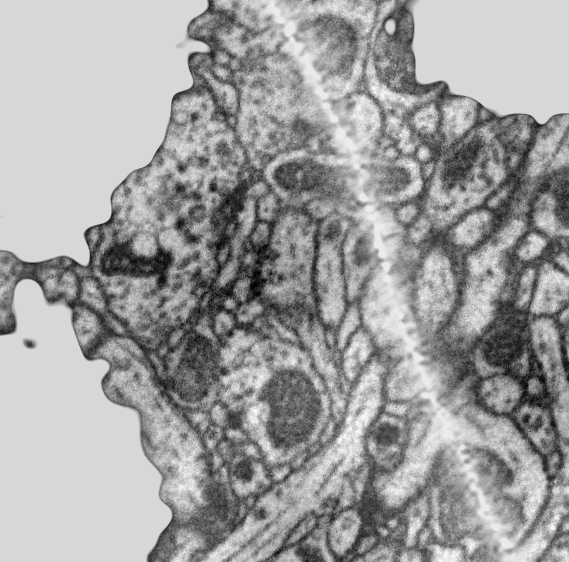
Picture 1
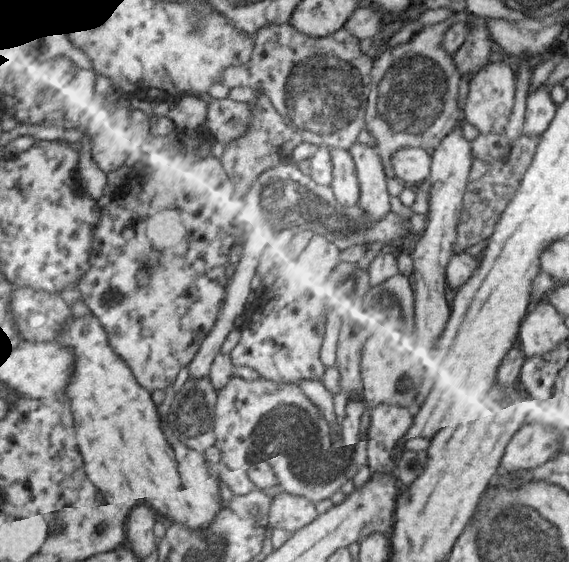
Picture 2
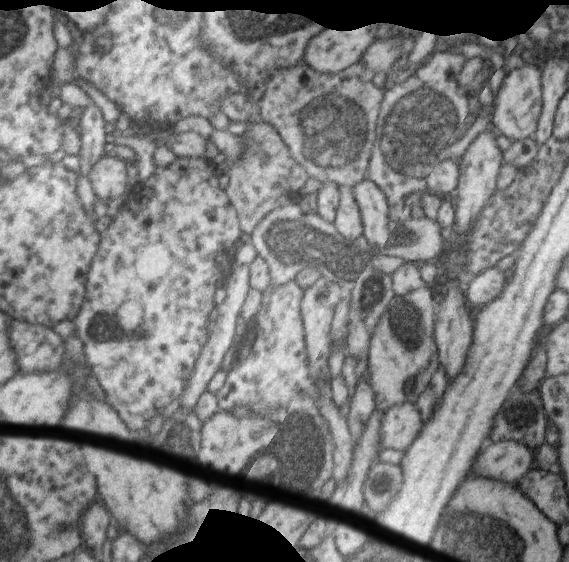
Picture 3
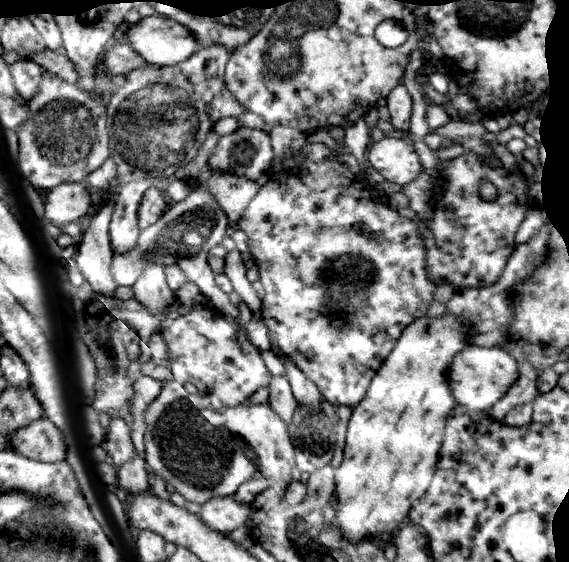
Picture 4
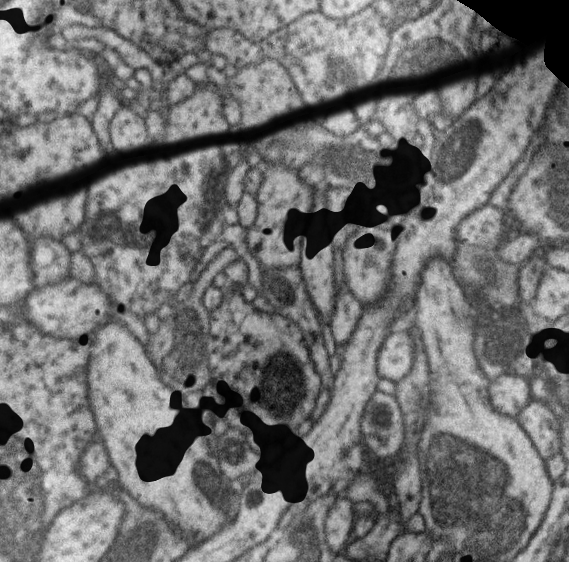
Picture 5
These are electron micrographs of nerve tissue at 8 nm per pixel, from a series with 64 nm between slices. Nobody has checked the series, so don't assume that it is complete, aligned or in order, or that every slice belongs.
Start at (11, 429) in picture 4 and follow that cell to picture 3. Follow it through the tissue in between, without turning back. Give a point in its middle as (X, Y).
(521, 418)

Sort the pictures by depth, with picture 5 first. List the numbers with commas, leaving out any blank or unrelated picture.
5, 1, 3, 2, 4

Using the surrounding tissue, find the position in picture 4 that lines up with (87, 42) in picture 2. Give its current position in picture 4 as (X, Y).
(395, 61)

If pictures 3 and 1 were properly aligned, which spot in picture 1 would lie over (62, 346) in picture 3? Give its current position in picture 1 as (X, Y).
(76, 281)

